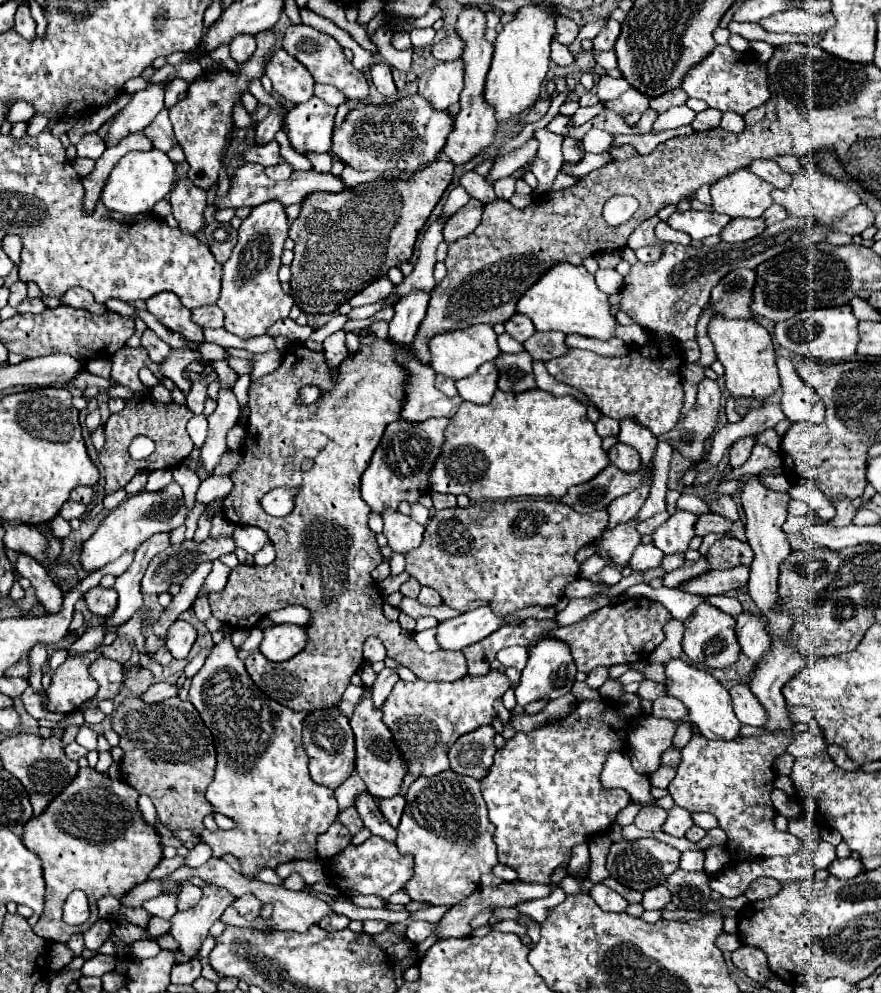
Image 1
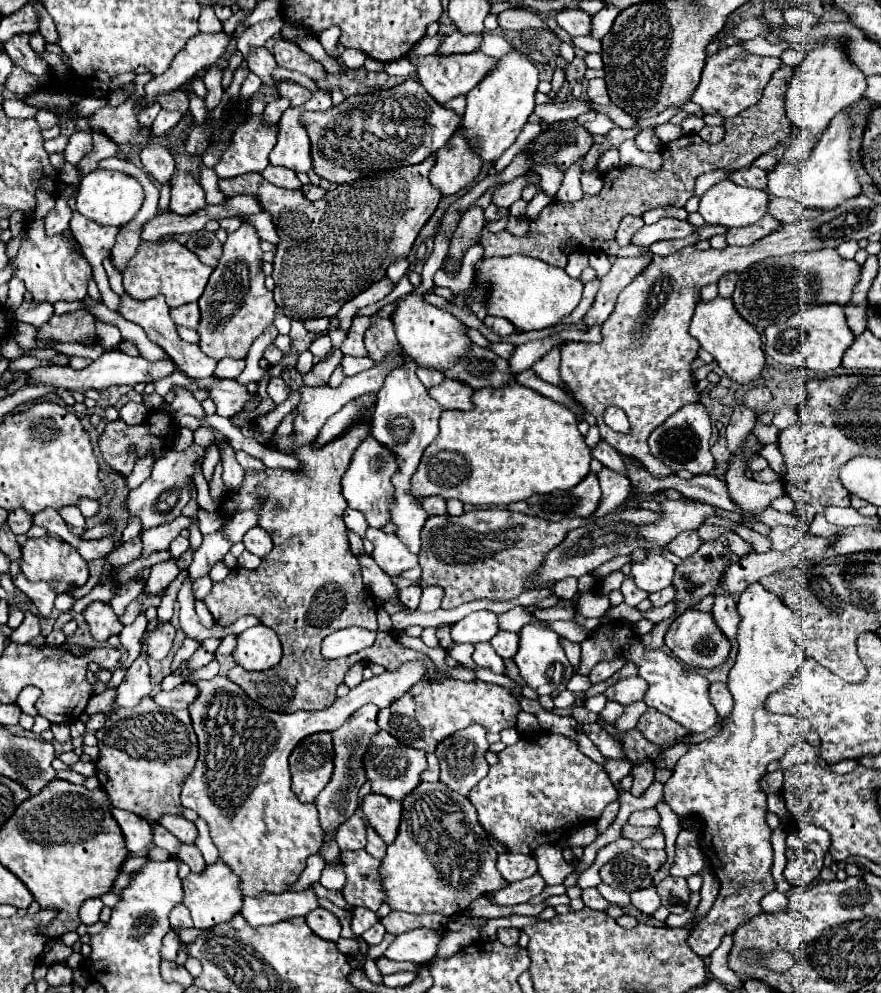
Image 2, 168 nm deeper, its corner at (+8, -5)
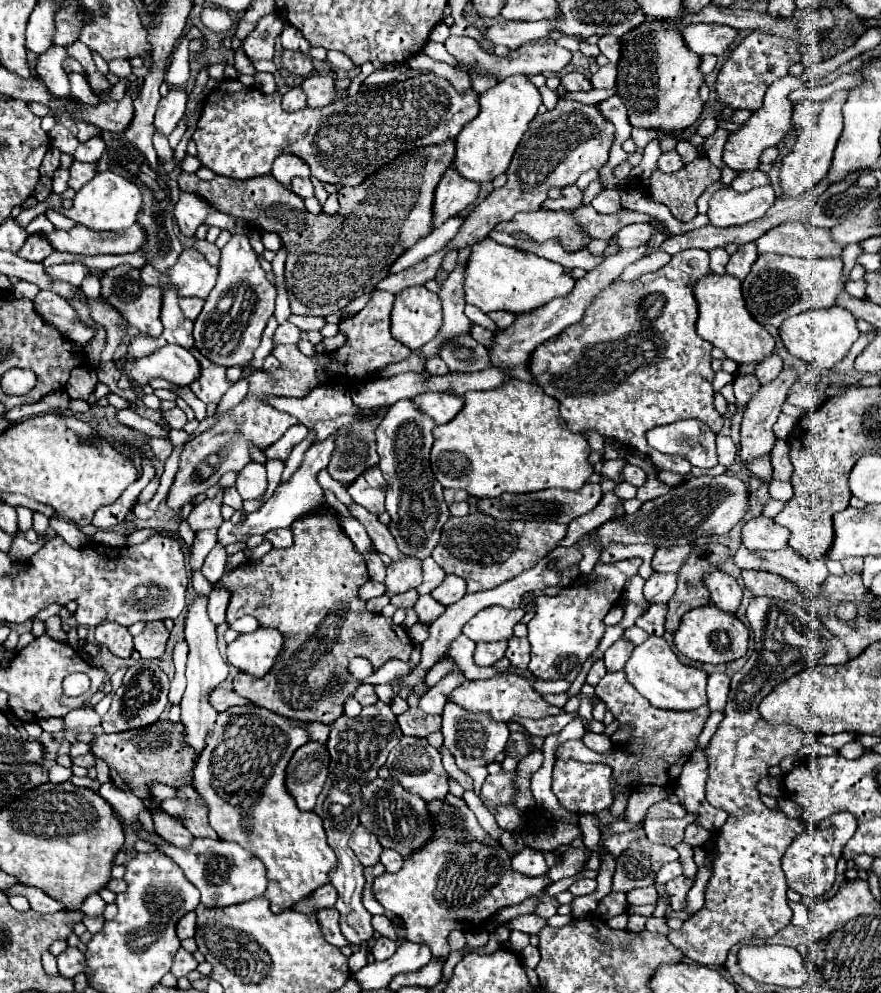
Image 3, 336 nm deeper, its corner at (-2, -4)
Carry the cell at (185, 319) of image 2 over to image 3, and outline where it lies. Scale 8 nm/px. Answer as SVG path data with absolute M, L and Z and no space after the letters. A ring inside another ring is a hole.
M180 297L180 309L182 309L182 313L190 321L194 321L200 315L202 305L204 305L204 299L198 299L198 297Z

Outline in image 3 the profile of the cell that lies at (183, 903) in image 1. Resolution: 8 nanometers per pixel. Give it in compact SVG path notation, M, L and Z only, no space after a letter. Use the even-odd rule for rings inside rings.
M188 913L176 925L178 939L182 941L182 939L188 939L188 937L194 937L194 931L196 931L196 913Z

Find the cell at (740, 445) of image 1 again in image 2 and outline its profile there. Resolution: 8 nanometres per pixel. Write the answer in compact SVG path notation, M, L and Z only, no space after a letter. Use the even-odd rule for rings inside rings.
M744 404L736 406L736 410L732 412L732 418L730 418L730 424L726 426L726 444L732 454L752 434L754 424L756 424L756 414L752 414L752 410L746 408Z

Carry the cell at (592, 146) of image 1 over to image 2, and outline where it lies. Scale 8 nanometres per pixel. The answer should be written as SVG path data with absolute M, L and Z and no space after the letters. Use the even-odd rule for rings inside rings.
M582 156L576 164L572 164L572 168L568 168L568 172L566 172L566 176L562 181L562 186L560 186L558 194L556 194L556 198L560 202L572 203L582 198L582 188L580 188L582 172L580 172L580 166L584 164L584 160L586 160L586 156Z

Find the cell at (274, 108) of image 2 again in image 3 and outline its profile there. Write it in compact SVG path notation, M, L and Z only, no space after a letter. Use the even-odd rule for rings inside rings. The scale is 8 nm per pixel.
M292 87L282 97L282 107L286 111L298 111L306 107L306 93L300 87Z

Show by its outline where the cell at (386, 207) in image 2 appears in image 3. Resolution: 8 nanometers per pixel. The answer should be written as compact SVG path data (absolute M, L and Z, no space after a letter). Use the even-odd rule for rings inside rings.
M454 141L420 147L412 151L412 157L418 157L416 169L410 157L402 153L358 187L340 187L338 201L342 211L336 215L322 213L322 225L316 225L316 215L304 209L304 201L272 175L246 181L230 177L200 181L196 175L180 173L178 187L180 191L200 195L210 207L238 217L250 227L278 233L288 253L286 285L290 311L294 315L326 317L346 307L352 299L370 293L388 275L390 265L432 231L434 189L442 173L452 167L454 149Z

